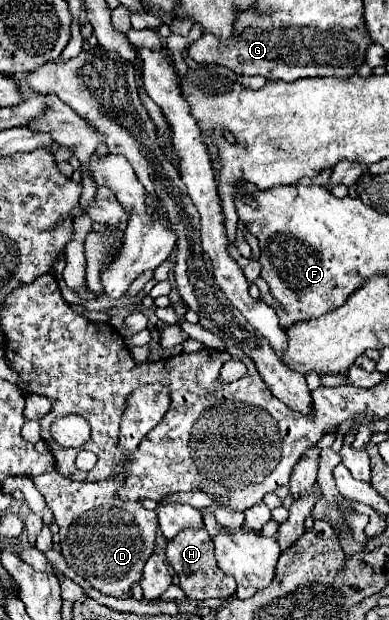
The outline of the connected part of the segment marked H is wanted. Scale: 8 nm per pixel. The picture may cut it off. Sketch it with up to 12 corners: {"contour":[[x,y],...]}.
{"contour":[[186,527],[166,557],[190,599],[226,599],[236,579],[218,569],[204,527]]}

